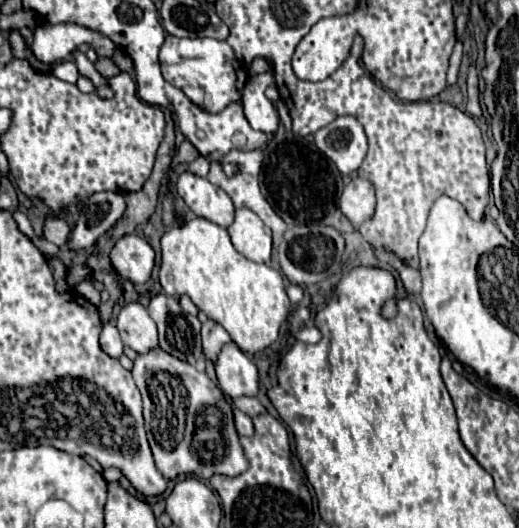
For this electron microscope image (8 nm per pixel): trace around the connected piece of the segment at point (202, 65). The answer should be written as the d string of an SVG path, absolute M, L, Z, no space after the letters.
M168 34L160 48L160 64L164 78L180 88L192 104L210 114L218 114L228 104L240 102L242 86L248 80L248 72L242 68L228 42L216 38L176 38Z

